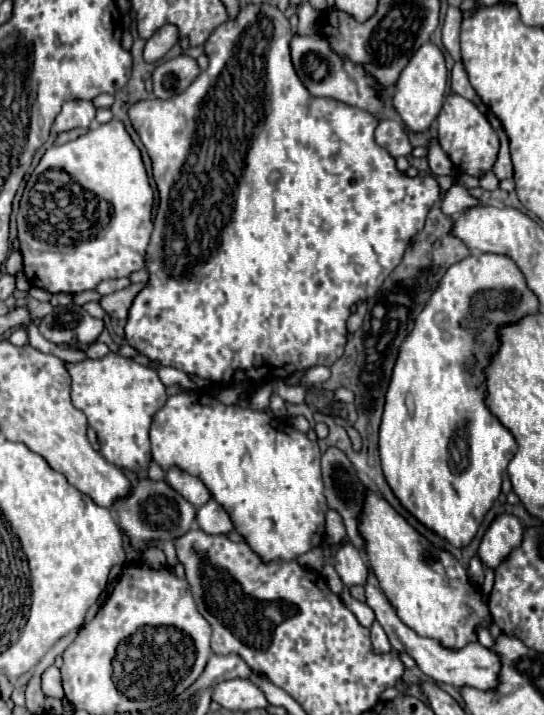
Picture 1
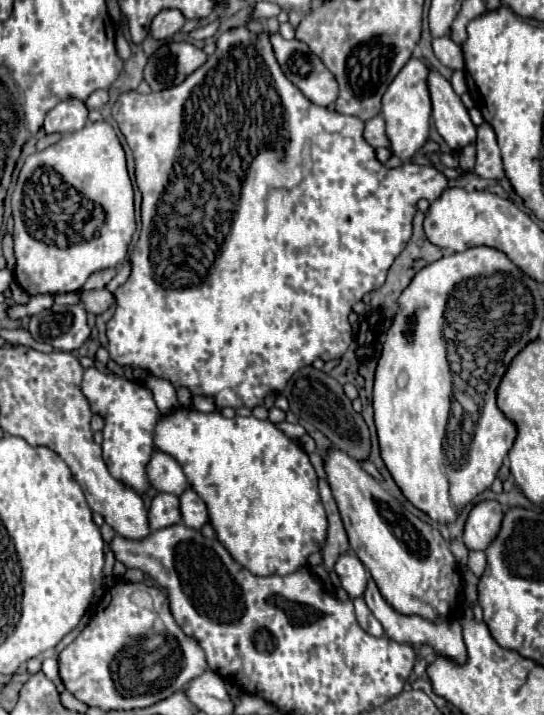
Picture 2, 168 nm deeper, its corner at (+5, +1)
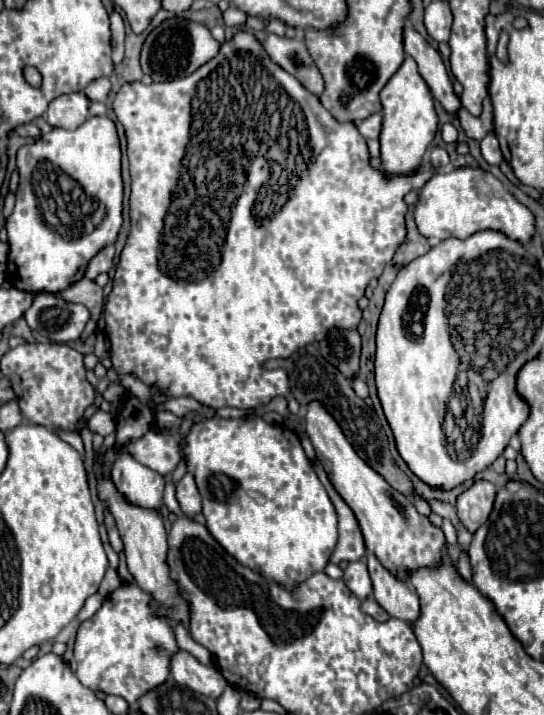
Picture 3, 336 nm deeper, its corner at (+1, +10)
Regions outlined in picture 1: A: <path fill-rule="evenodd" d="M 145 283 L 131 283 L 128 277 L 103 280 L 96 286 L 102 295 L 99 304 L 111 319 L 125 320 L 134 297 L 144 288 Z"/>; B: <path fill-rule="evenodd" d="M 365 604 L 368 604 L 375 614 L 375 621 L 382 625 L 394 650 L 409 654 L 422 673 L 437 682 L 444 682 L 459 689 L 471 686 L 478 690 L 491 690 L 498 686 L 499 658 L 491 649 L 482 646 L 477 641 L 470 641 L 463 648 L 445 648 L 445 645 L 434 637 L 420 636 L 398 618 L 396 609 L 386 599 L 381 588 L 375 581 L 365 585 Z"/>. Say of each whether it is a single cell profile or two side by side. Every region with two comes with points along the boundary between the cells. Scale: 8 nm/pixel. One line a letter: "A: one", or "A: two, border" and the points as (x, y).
A: two, border (130, 282), (126, 287), (102, 295)
B: one

